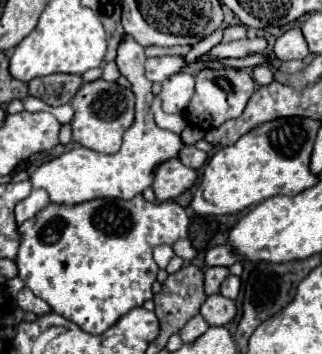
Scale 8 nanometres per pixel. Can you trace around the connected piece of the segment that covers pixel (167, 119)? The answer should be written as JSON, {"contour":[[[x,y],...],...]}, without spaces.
{"contour":[[[154,96],[154,102],[152,102],[152,112],[154,112],[154,120],[160,128],[164,130],[170,130],[170,132],[176,132],[180,134],[184,128],[186,128],[186,120],[180,116],[180,114],[166,114],[162,110],[162,102],[158,96]]]}

